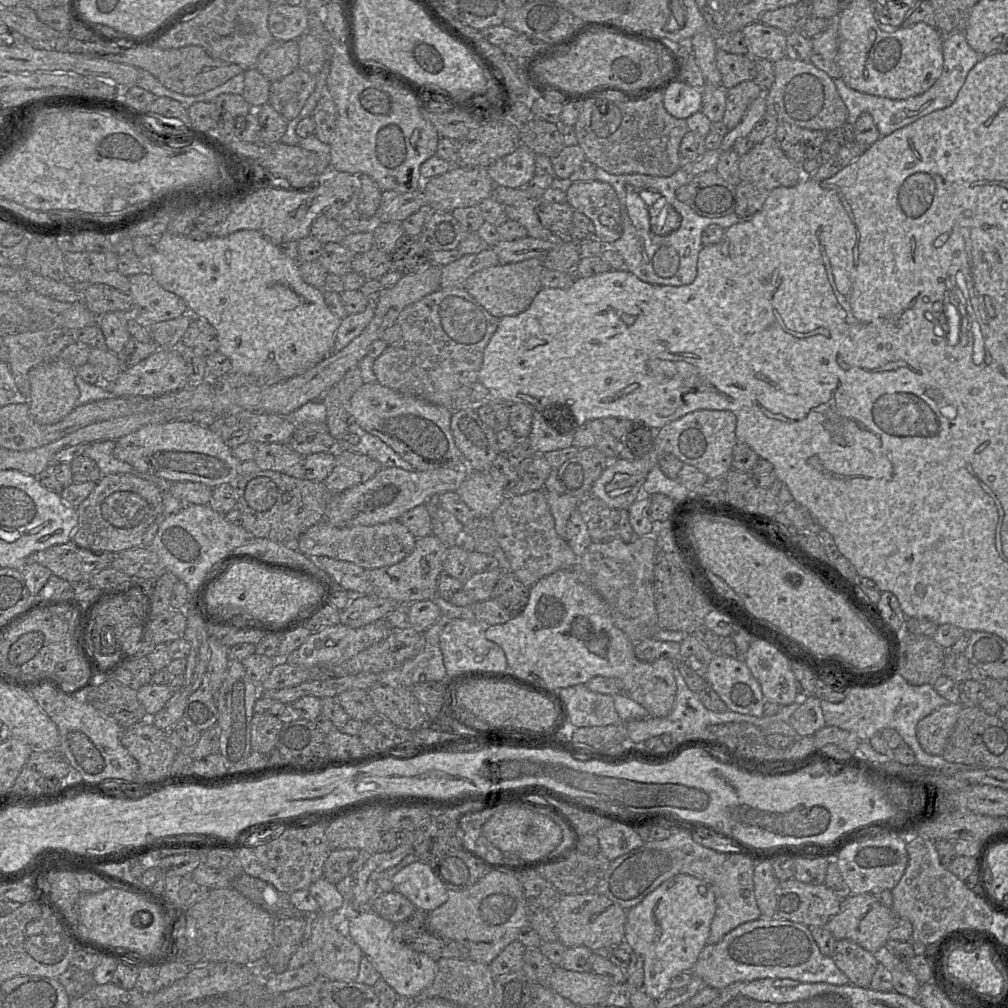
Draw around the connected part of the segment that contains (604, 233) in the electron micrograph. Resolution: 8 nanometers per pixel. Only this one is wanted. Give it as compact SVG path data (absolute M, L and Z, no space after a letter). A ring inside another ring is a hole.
M594 179L592 181L573 182L566 191L567 203L587 216L594 225L594 238L609 246L618 240L623 233L621 206L615 189L608 183Z

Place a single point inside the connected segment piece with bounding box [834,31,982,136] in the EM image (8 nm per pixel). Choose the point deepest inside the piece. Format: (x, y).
(959, 58)

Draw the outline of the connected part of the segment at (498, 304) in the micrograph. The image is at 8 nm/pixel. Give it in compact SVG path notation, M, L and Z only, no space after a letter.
M531 258L515 263L485 268L470 276L464 288L492 316L501 319L525 311L542 289L541 275L545 270L542 259Z

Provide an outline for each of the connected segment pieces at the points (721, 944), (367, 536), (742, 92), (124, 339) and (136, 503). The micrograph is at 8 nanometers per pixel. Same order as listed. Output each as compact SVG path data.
M777 917L746 922L730 931L718 943L707 944L690 971L694 976L702 978L707 986L718 990L735 982L764 978L837 986L850 984L848 977L838 969L832 957L821 953L810 928Z
M323 519L304 531L293 545L311 558L329 557L370 570L397 564L410 554L415 542L416 538L399 520L372 526L337 527Z
M749 80L726 91L726 109L722 123L733 130L742 120L752 102L762 95L764 91L755 80Z
M128 311L109 312L98 316L98 326L105 337L107 350L119 355L131 338L128 321L132 313Z
M132 473L102 476L90 495L77 507L78 523L71 541L94 552L118 554L142 546L149 525L163 512L162 493L153 483Z

